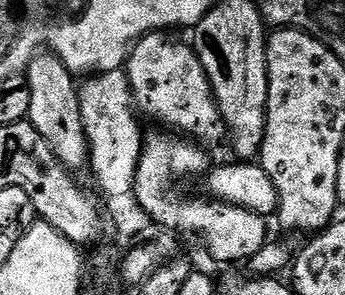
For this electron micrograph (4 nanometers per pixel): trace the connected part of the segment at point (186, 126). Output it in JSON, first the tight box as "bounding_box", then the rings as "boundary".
{"bounding_box":[123,31,227,146],"boundary":[[[164,31],[151,32],[148,36],[141,37],[133,45],[127,57],[123,71],[129,78],[136,111],[142,117],[150,116],[157,123],[154,125],[164,126],[166,129],[172,130],[174,133],[202,146],[217,144],[220,140],[224,141],[227,136],[225,120],[221,117],[221,111],[217,108],[217,99],[213,96],[213,87],[209,85],[209,79],[196,52],[188,43],[180,44],[179,41],[172,40],[169,36],[172,35],[166,34]]]}

